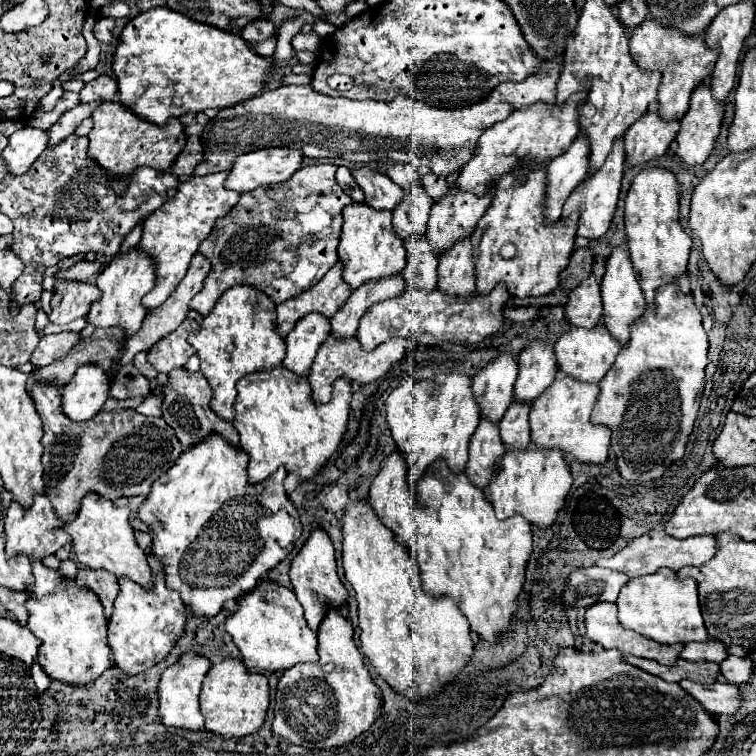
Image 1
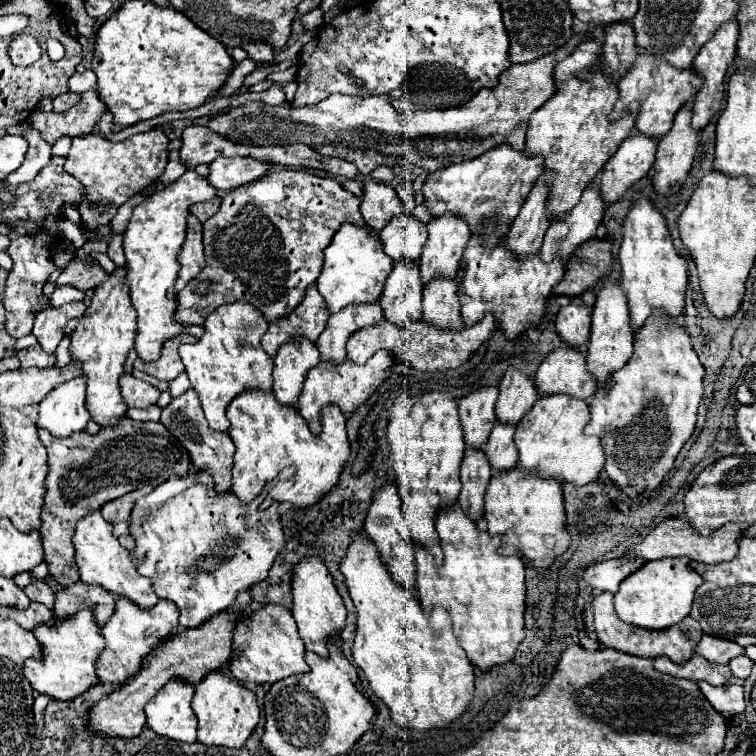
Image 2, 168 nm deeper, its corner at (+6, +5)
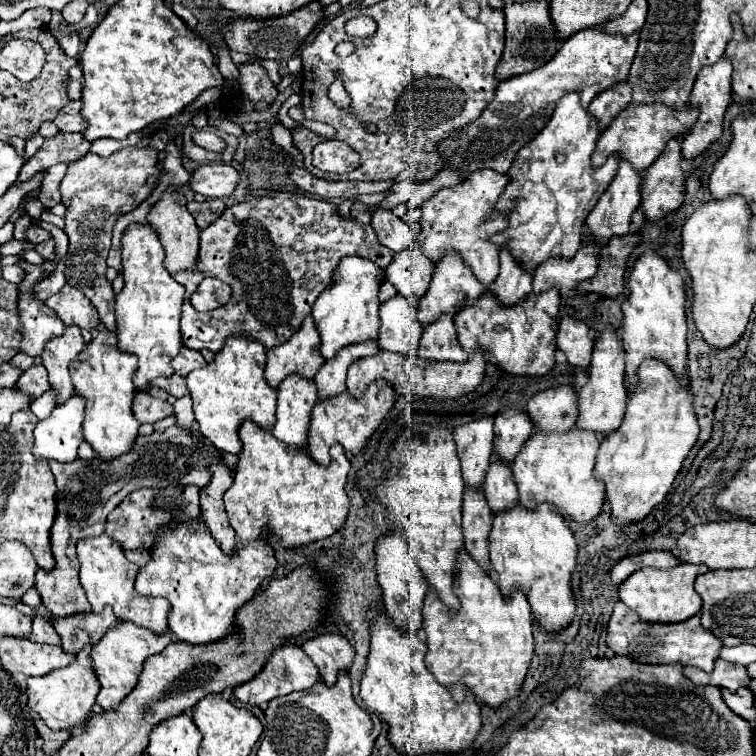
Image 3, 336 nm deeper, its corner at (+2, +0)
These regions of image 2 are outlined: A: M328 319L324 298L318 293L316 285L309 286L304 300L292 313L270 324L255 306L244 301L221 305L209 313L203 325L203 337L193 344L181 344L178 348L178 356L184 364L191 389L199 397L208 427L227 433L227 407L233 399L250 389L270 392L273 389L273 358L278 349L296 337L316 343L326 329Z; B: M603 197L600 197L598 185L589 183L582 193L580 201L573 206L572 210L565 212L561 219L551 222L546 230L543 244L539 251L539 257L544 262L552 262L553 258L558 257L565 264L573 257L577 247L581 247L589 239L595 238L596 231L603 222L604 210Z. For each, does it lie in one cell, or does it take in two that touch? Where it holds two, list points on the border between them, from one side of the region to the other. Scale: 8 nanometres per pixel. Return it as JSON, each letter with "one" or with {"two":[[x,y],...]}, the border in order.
{"A":{"two":[[269,324],[260,339],[260,344],[272,358]]},"B":"one"}

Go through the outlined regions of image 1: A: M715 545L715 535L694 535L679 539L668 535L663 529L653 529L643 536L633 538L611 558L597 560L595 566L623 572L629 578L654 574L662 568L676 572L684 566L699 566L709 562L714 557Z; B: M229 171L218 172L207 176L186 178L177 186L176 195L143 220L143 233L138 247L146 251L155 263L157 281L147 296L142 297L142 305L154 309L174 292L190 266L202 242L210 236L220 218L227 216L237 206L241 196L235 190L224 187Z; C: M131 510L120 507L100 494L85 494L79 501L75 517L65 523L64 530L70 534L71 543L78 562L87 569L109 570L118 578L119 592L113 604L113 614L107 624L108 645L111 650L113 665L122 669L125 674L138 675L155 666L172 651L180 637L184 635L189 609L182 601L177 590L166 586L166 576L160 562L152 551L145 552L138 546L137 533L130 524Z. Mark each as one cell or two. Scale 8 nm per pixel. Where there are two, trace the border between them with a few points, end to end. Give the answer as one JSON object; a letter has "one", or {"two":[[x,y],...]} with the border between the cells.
{"A":"one","B":"one","C":{"two":[[145,552],[151,572],[146,586],[127,576],[118,578]]}}

